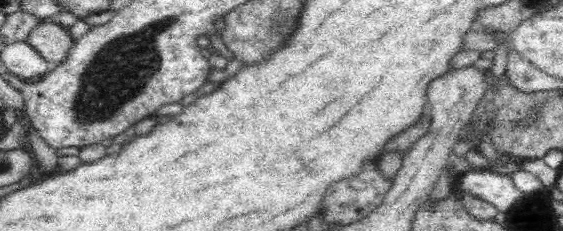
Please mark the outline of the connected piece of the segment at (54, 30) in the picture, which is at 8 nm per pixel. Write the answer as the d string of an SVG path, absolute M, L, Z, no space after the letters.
M56 19L47 20L42 26L35 28L26 40L47 59L48 72L67 62L69 52L76 42L71 31Z

